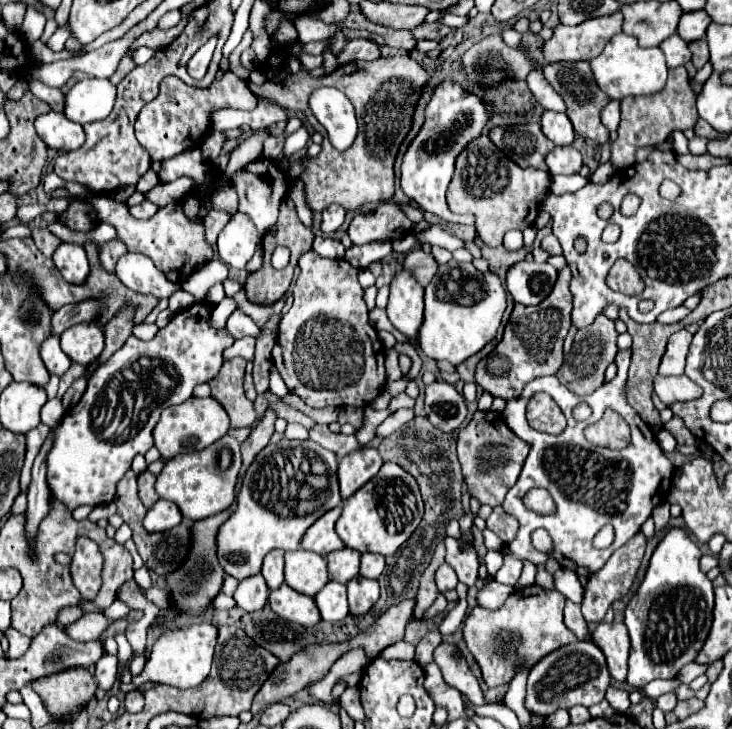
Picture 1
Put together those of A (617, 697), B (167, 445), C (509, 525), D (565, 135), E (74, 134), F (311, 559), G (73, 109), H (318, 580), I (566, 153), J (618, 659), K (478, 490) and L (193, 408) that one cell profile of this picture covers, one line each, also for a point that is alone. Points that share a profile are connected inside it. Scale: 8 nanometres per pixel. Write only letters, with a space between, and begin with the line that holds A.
A
B L
C
D
E
F H
G
I
J
K

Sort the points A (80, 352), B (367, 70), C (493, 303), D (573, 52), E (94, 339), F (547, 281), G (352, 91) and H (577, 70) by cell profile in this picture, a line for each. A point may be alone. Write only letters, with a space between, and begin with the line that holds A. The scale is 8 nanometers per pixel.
A E
B G
C
D
F
H

